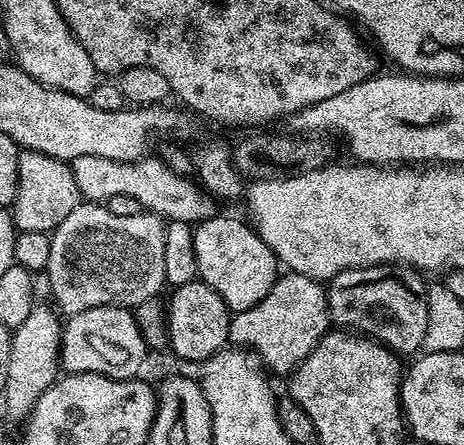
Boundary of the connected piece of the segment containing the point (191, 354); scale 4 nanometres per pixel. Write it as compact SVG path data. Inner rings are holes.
M199 279L182 283L171 290L172 298L166 301L168 319L168 349L184 361L208 361L229 344L228 328L233 314L226 307L222 295Z

